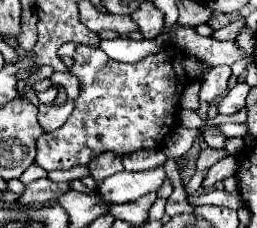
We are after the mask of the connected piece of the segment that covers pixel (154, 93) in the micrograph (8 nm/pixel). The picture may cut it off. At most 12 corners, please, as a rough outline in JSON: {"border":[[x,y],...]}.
{"border":[[78,45],[82,91],[36,141],[46,171],[158,149],[182,53],[120,63]]}

